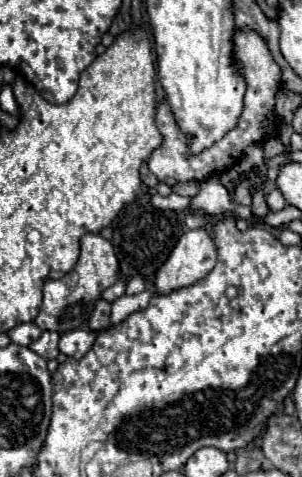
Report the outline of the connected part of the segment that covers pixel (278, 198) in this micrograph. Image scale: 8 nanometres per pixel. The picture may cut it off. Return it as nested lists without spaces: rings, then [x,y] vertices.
[[[272,189],[270,193],[268,193],[268,197],[266,197],[266,203],[268,203],[268,207],[270,207],[270,211],[282,211],[284,207],[286,207],[286,201],[284,201],[284,195],[278,191],[278,189]]]

